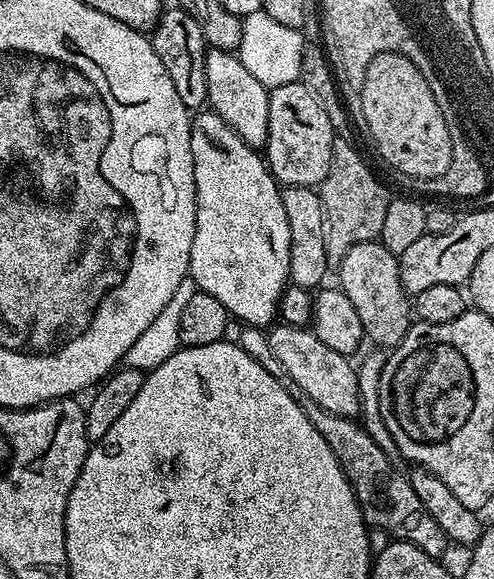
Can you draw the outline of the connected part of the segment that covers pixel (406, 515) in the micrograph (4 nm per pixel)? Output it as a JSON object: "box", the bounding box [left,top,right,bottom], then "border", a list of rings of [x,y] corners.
{"box":[238,325,449,559],"border":[[[244,325],[241,329],[238,346],[247,355],[254,357],[254,361],[258,361],[258,365],[262,365],[262,369],[266,369],[266,373],[270,373],[270,377],[274,377],[274,381],[278,381],[278,385],[282,385],[282,389],[286,389],[286,393],[290,393],[290,397],[294,397],[294,401],[298,401],[298,409],[302,409],[302,413],[306,413],[306,417],[310,417],[310,425],[314,425],[314,429],[318,429],[318,433],[322,433],[326,445],[330,445],[330,453],[334,453],[334,457],[338,457],[340,468],[344,470],[354,489],[354,497],[362,509],[362,517],[369,528],[377,527],[387,531],[393,540],[405,539],[408,543],[418,545],[418,549],[422,549],[422,553],[430,553],[430,557],[440,559],[449,547],[448,535],[442,531],[442,526],[434,521],[434,517],[430,515],[426,506],[422,505],[418,494],[414,493],[409,476],[404,471],[400,472],[392,464],[393,460],[380,448],[378,441],[374,441],[374,437],[370,437],[368,430],[356,419],[326,413],[326,409],[322,409],[322,405],[318,405],[314,401],[314,397],[307,395],[290,377],[290,373],[286,373],[286,369],[280,364],[278,357],[274,357],[274,352],[270,350],[267,330]]]}

